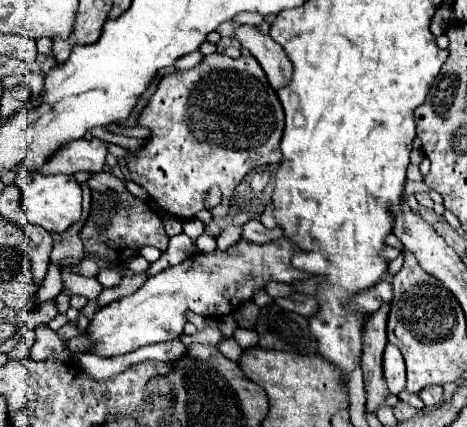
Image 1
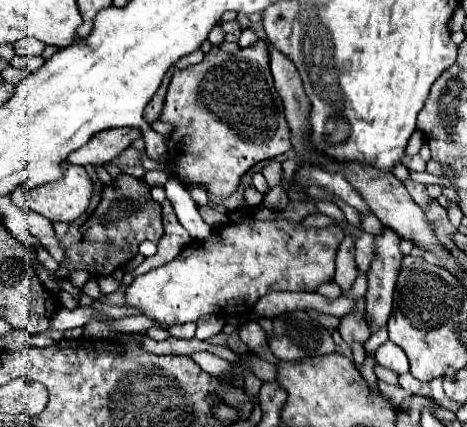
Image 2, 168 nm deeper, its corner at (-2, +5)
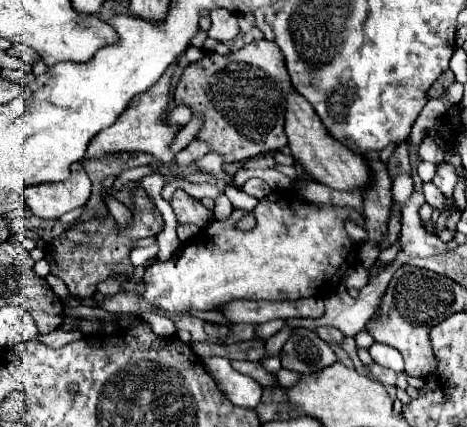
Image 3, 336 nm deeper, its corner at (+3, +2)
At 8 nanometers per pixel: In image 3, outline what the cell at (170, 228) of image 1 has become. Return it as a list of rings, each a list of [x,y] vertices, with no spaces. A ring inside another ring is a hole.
[[[175,190],[171,206],[177,214],[177,222],[181,224],[195,224],[199,228],[205,228],[209,226],[209,222],[213,222],[213,212],[183,190]]]

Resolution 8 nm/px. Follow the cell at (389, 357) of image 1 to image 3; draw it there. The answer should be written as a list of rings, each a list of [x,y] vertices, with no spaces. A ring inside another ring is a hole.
[[[373,342],[373,346],[369,348],[369,354],[377,364],[381,364],[385,368],[391,368],[395,372],[403,372],[403,358],[395,348],[379,344],[379,342]]]

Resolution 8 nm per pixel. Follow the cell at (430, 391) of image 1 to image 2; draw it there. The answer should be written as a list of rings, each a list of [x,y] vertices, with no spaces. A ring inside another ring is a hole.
[[[410,373],[400,375],[400,385],[402,385],[408,393],[414,393],[414,395],[418,395],[420,389],[422,389],[422,383],[420,383],[418,379],[414,379]]]

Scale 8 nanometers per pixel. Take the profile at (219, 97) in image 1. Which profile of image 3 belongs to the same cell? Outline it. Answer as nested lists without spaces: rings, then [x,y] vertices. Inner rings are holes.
[[[259,40],[257,44],[247,44],[237,52],[229,52],[225,56],[207,52],[201,60],[189,64],[175,88],[175,102],[187,104],[195,116],[205,120],[203,130],[199,132],[199,140],[211,144],[211,150],[221,154],[225,162],[241,162],[265,152],[273,152],[285,146],[285,100],[287,94],[293,92],[291,78],[287,78],[285,58],[281,48],[275,42]]]

